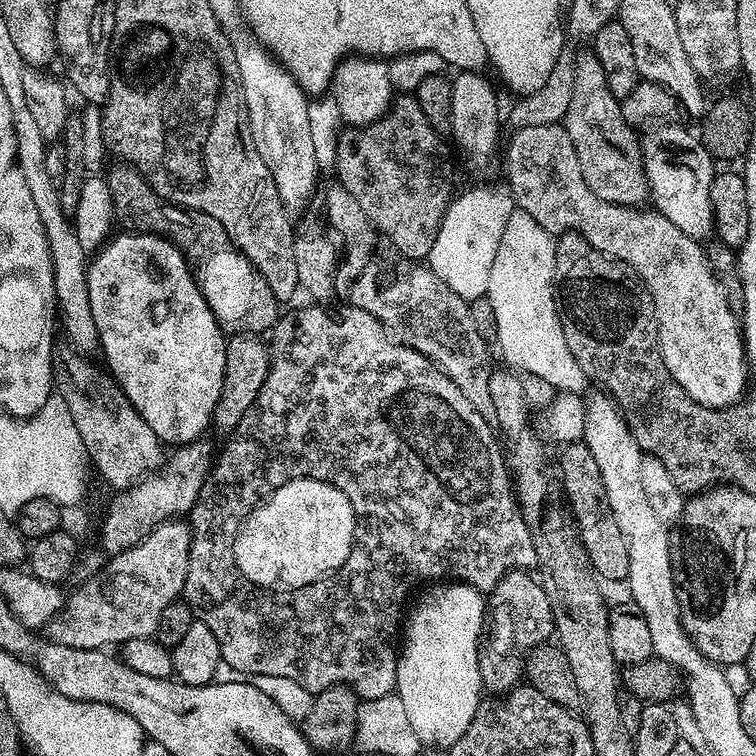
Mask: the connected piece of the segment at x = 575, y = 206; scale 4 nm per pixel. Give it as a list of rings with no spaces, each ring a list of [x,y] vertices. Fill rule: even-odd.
[[[563,123],[526,126],[525,128],[515,129],[511,134],[513,136],[512,141],[508,144],[508,181],[506,181],[506,184],[511,191],[515,207],[526,214],[530,214],[530,218],[534,218],[534,222],[538,222],[538,226],[542,226],[542,230],[553,234],[577,232],[586,242],[590,242],[590,246],[594,246],[594,250],[598,250],[603,256],[611,256],[614,260],[625,260],[640,275],[641,282],[646,286],[646,290],[654,302],[656,338],[660,346],[662,362],[666,366],[666,370],[670,370],[670,378],[674,378],[674,382],[678,382],[678,386],[690,399],[707,408],[728,408],[731,404],[737,403],[745,395],[746,389],[744,387],[747,386],[748,375],[750,375],[748,361],[744,355],[742,324],[737,313],[728,305],[728,295],[724,292],[724,286],[720,283],[719,276],[712,269],[712,263],[708,261],[705,245],[699,240],[690,238],[690,234],[682,234],[682,230],[678,230],[678,226],[674,226],[674,222],[670,222],[670,218],[666,218],[661,212],[649,210],[644,206],[627,208],[598,198],[594,194],[594,190],[590,190],[590,186],[586,186],[586,178],[582,178],[582,166],[578,166],[578,154],[574,154],[574,142],[570,142],[570,134],[566,134]]]

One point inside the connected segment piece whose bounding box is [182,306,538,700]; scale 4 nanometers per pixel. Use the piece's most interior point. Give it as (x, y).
(435, 505)

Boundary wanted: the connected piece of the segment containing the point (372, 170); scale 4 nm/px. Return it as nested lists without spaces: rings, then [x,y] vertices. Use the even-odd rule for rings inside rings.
[[[412,94],[397,95],[385,116],[361,128],[345,127],[337,138],[335,179],[362,206],[373,229],[380,236],[384,235],[408,262],[420,262],[428,257],[438,238],[442,218],[448,213],[448,205],[454,199],[453,153],[449,145],[444,145],[440,140],[443,140],[441,133],[435,132],[430,122],[426,122],[426,114],[422,114],[422,106],[418,106]]]

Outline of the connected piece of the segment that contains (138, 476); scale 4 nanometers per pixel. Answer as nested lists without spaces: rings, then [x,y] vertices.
[[[75,350],[67,351],[55,357],[54,380],[59,395],[63,396],[66,406],[70,406],[74,426],[78,426],[91,467],[96,467],[101,478],[110,487],[116,488],[112,490],[131,488],[165,463],[165,445],[158,434],[146,426],[146,418],[134,410],[119,384],[100,384],[100,372],[88,361],[91,359]]]

